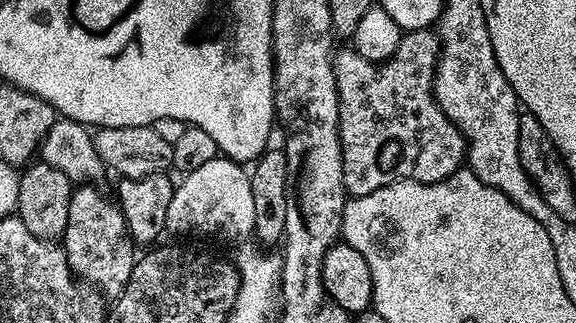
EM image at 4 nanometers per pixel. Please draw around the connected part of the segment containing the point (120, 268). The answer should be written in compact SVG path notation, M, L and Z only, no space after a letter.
M98 186L75 187L70 194L68 226L60 238L61 247L66 249L70 271L95 293L106 298L118 296L124 286L128 286L136 259L136 245L126 225L126 216L111 197L110 200Z

